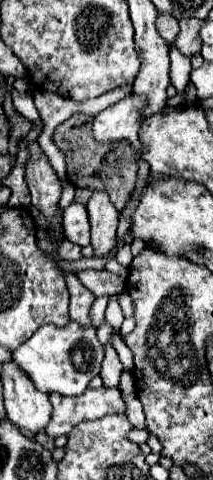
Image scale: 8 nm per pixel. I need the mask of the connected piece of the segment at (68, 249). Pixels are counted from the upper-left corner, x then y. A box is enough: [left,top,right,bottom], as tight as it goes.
[59,241,81,261]

